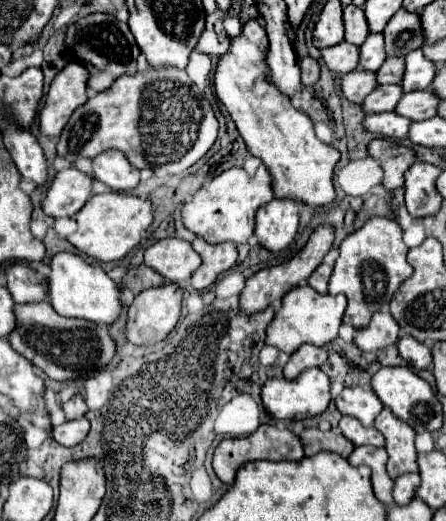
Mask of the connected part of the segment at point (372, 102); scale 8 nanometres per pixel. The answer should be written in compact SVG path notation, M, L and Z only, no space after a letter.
M380 85L374 89L362 103L366 113L382 113L382 111L394 111L398 101L402 99L404 91L398 85Z

